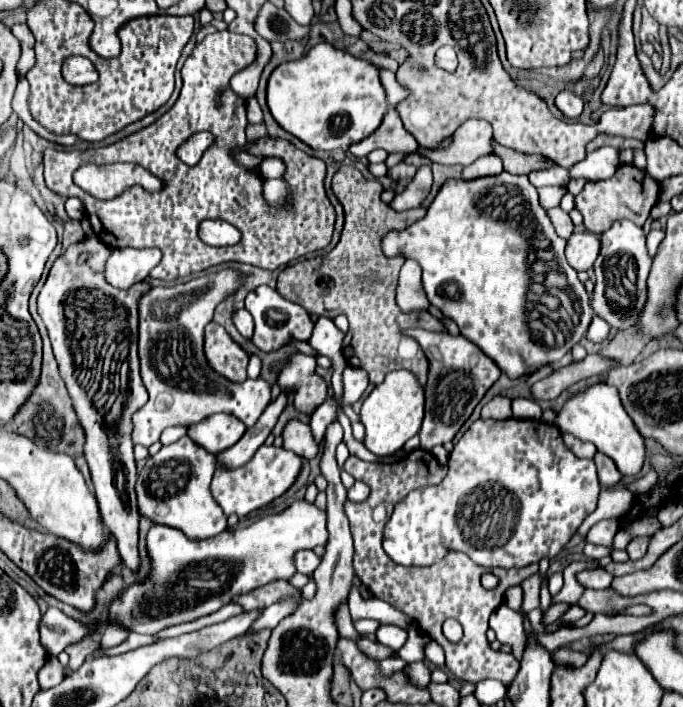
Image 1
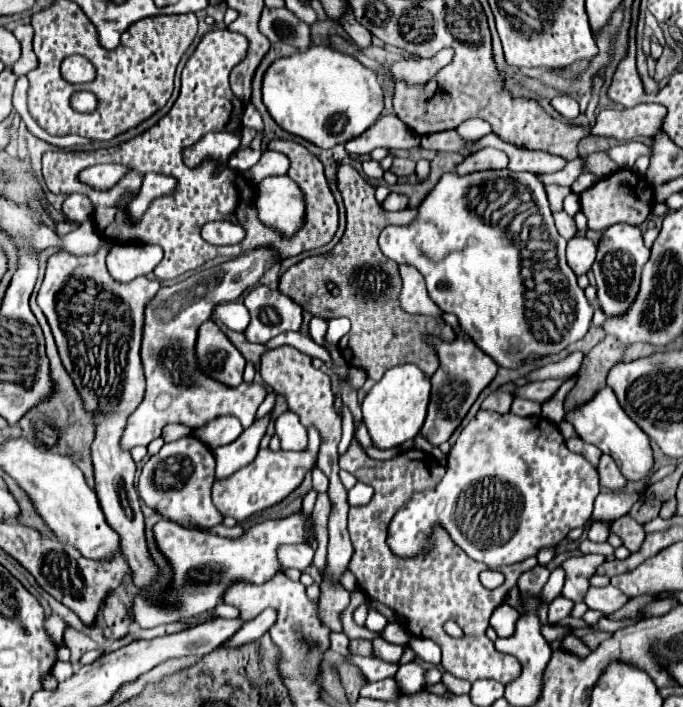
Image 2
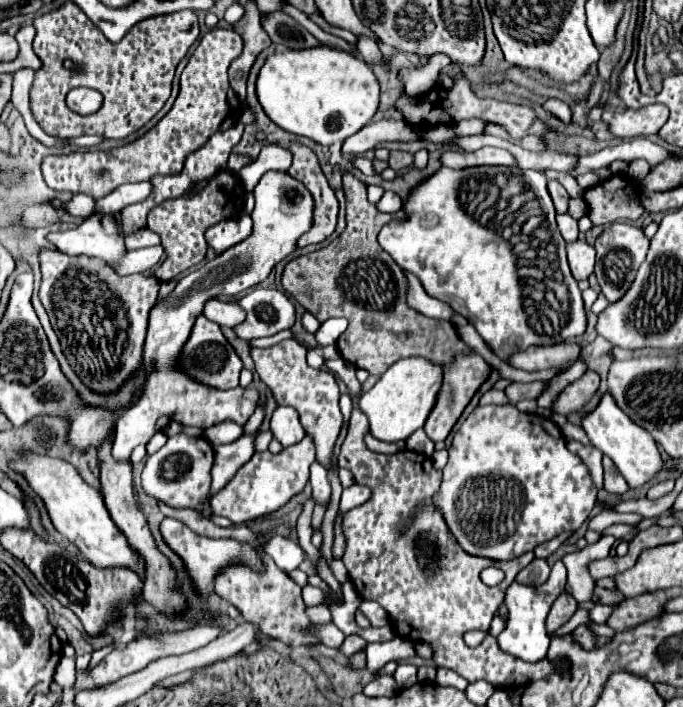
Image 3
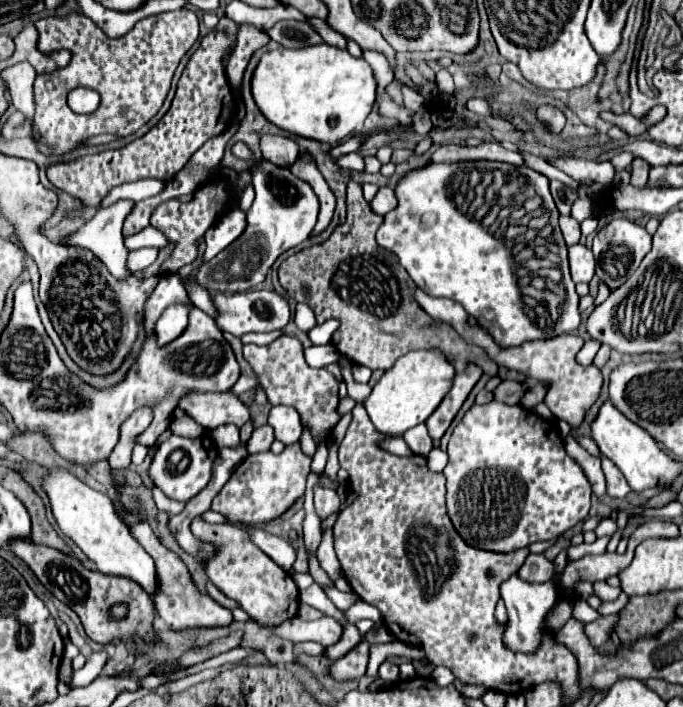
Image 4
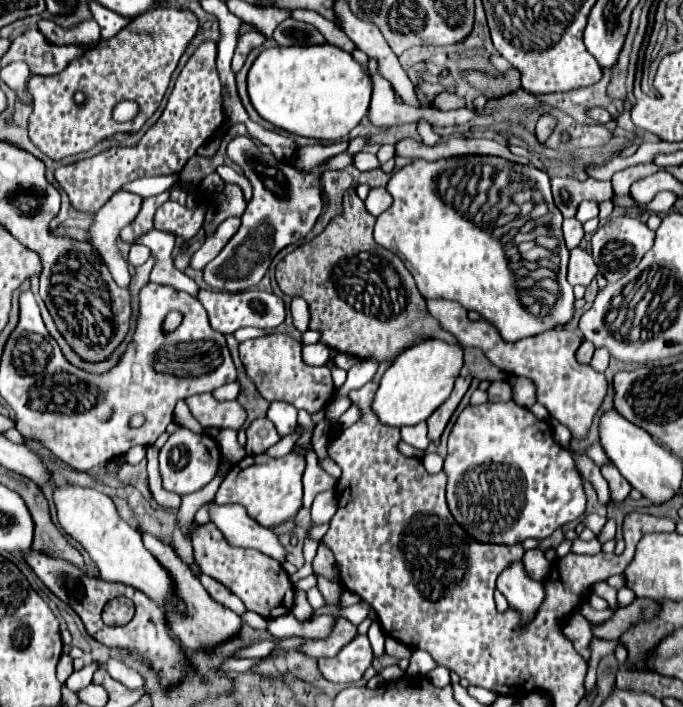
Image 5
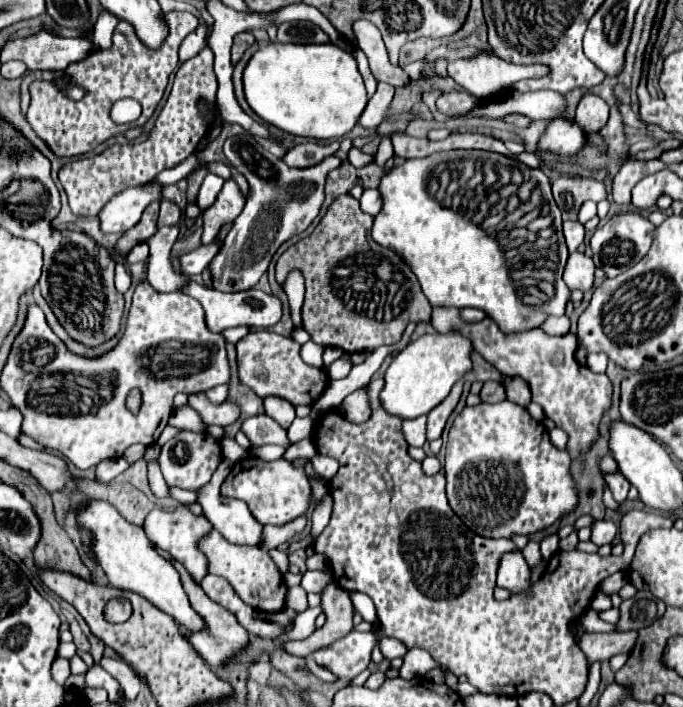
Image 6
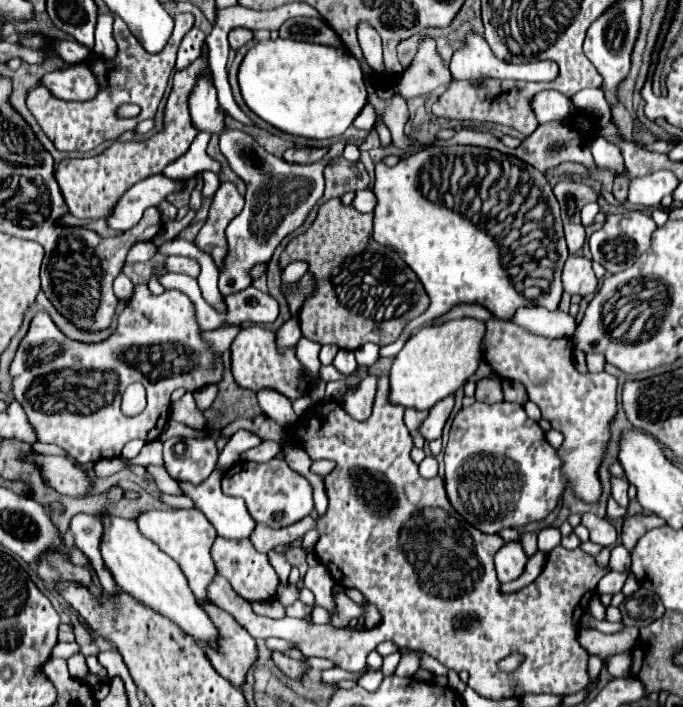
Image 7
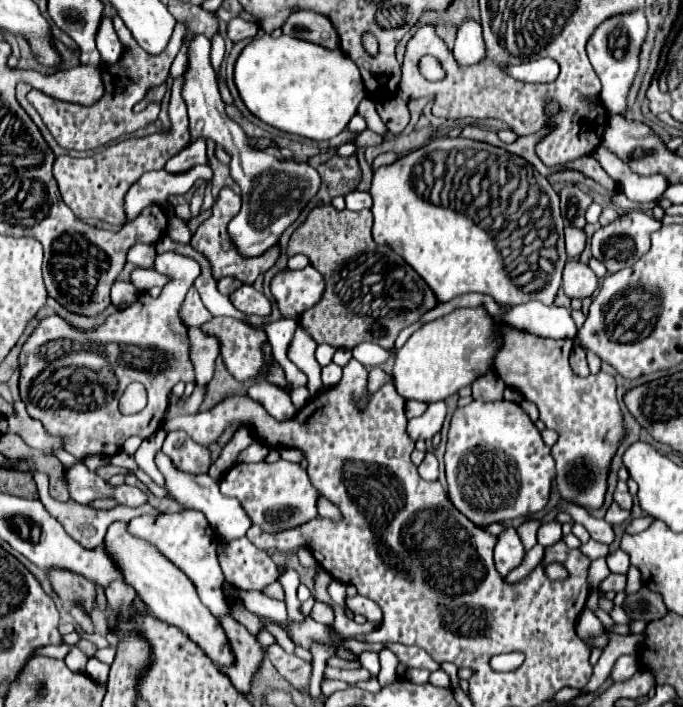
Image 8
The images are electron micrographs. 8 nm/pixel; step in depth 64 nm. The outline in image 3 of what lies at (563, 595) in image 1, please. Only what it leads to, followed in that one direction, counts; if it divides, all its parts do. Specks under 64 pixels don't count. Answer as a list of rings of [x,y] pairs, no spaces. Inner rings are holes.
[[[604,536],[604,540],[590,544],[588,548],[568,554],[562,558],[564,566],[567,569],[566,592],[576,600],[576,602],[586,602],[590,600],[590,594],[595,587],[595,581],[588,566],[596,560],[602,560],[610,554],[610,546],[616,542],[614,536]]]

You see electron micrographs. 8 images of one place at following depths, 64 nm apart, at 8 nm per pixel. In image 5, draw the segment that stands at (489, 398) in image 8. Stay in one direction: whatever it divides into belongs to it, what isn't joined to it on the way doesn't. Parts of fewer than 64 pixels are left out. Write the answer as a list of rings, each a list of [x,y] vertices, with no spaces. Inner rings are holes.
[[[506,380],[494,382],[488,388],[488,396],[490,396],[492,402],[510,402],[512,400],[512,386]]]

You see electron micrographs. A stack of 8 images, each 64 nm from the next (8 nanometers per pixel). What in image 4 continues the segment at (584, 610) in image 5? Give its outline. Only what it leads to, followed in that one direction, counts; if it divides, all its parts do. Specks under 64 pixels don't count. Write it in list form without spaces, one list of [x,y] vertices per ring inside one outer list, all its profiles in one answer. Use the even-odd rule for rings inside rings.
[[[578,600],[576,606],[574,606],[574,618],[578,618],[578,622],[582,624],[588,624],[588,622],[594,622],[598,618],[596,610],[592,610],[586,600]]]

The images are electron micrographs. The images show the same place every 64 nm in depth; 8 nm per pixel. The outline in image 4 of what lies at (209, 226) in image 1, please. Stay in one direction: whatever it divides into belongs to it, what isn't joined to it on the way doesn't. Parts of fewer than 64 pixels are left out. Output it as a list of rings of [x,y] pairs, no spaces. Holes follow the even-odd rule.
[[[234,210],[226,214],[218,224],[214,224],[206,232],[206,254],[204,260],[214,258],[218,252],[222,252],[226,246],[230,246],[242,232],[246,230],[246,214],[242,210]]]

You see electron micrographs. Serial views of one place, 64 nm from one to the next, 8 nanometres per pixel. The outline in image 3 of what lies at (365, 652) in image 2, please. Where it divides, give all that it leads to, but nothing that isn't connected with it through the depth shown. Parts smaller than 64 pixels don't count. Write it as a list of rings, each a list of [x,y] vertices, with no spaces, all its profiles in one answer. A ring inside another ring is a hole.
[[[350,636],[350,638],[346,638],[344,640],[344,646],[342,646],[342,654],[344,656],[354,656],[356,652],[362,652],[362,650],[366,650],[366,640],[362,640],[360,636]]]

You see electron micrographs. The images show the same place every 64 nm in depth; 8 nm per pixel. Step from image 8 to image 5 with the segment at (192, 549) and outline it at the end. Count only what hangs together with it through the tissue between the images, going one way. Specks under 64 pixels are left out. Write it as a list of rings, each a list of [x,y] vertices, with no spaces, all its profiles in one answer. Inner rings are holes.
[[[176,530],[176,532],[172,532],[172,544],[174,544],[178,556],[192,568],[192,572],[194,574],[200,574],[200,568],[198,568],[194,556],[192,556],[192,542],[190,542],[190,538],[188,536],[182,536],[182,532]]]

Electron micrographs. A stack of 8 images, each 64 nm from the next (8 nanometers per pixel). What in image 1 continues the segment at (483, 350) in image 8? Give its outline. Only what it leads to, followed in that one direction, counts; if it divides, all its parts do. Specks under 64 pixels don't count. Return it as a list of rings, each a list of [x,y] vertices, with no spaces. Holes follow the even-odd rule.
[[[398,370],[390,372],[382,384],[378,384],[370,396],[362,402],[360,422],[366,428],[364,446],[376,456],[392,456],[398,452],[414,434],[418,434],[424,418],[424,390],[414,380],[412,372]]]

